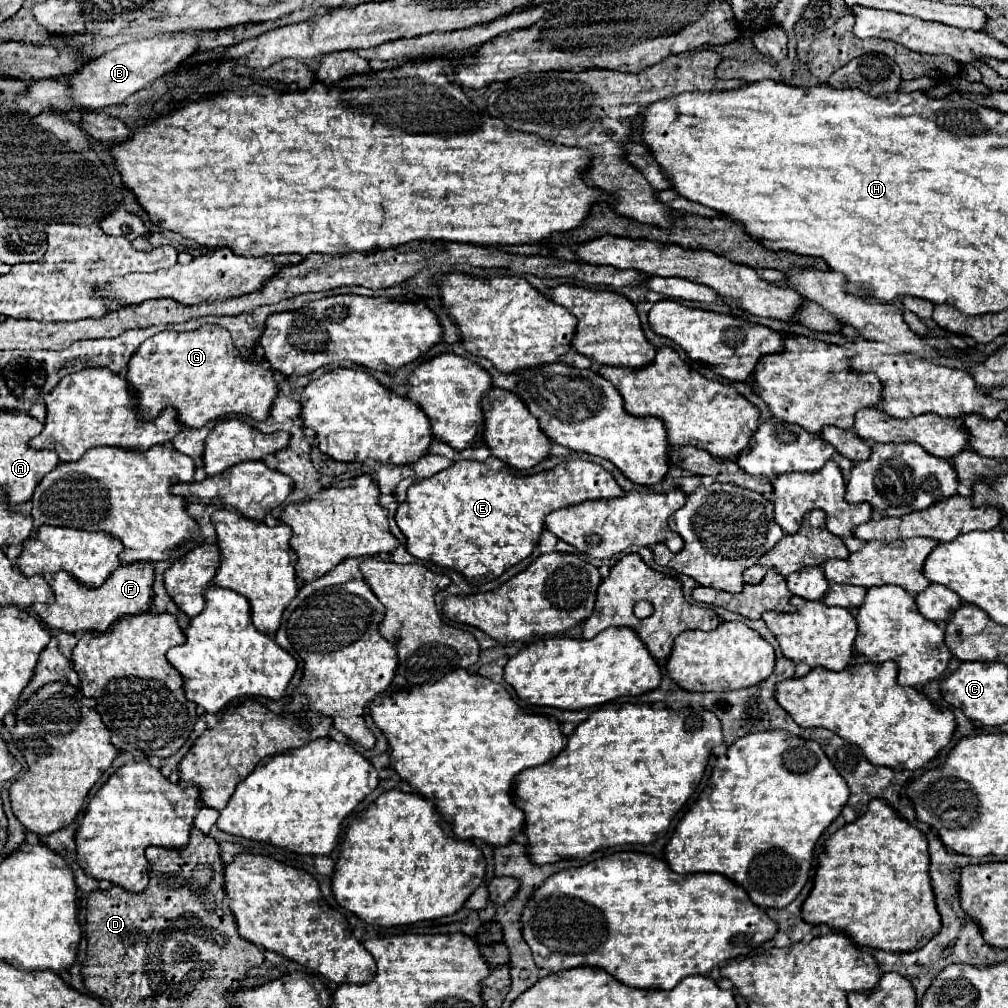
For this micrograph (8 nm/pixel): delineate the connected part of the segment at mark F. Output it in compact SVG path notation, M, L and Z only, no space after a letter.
M133 562L119 566L99 588L87 588L85 584L79 584L73 576L67 572L53 574L53 592L55 602L53 604L33 604L27 608L27 612L37 612L37 616L51 628L77 634L83 630L93 632L107 632L113 622L117 622L123 614L141 614L151 610L153 602L153 566L151 562Z

